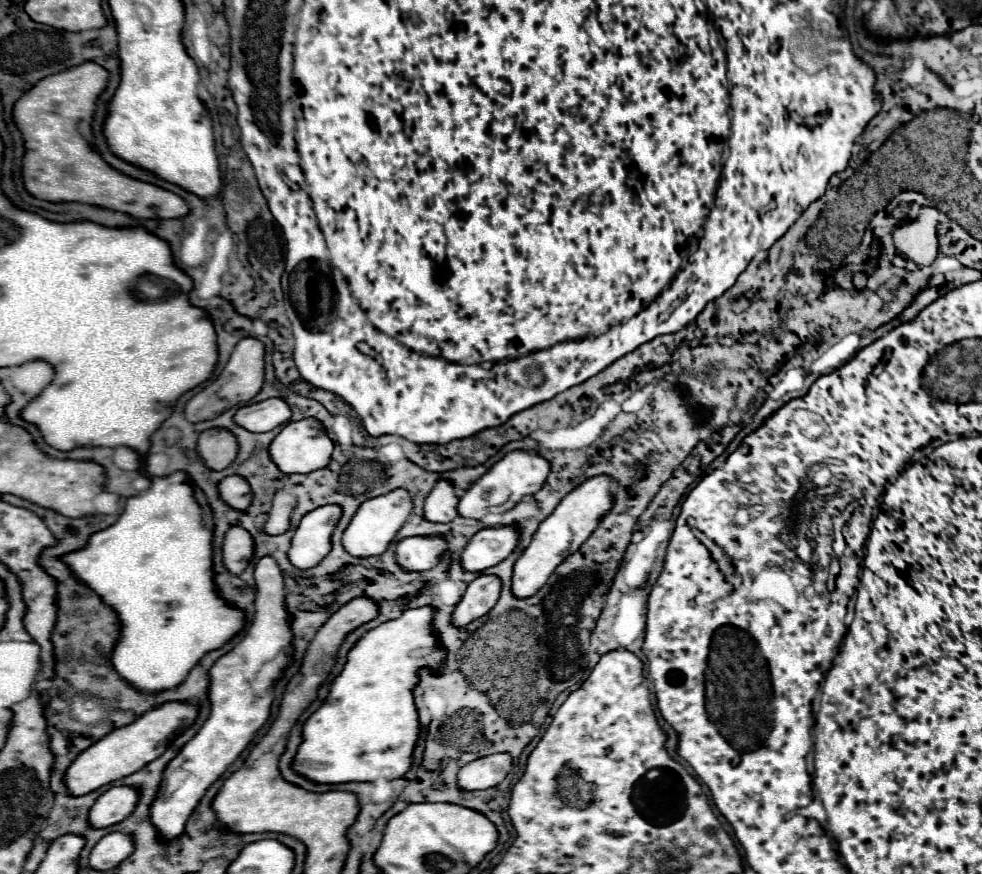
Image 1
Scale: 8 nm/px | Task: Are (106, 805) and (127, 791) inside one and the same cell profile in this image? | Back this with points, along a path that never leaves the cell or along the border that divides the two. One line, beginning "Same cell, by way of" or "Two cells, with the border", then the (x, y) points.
Same cell, by way of (115, 801)

